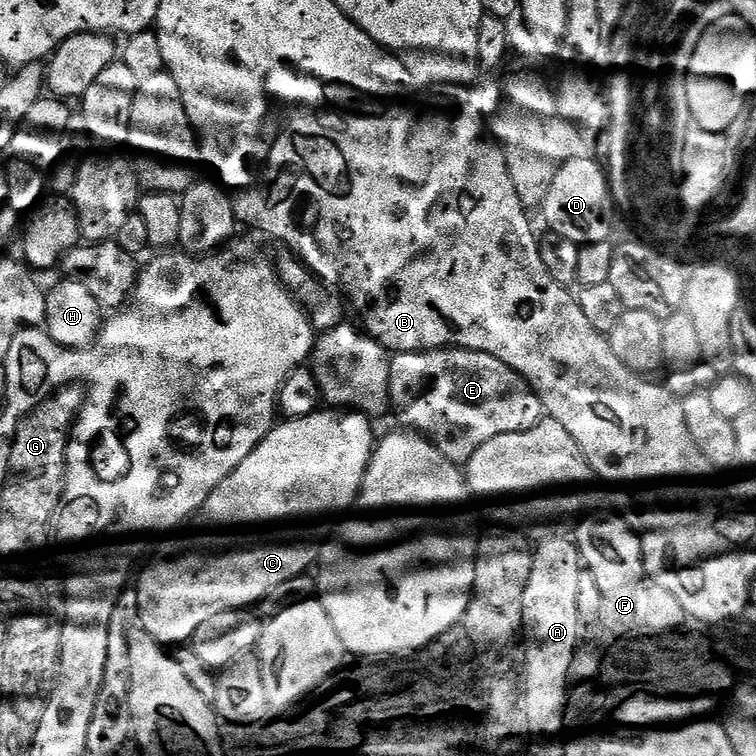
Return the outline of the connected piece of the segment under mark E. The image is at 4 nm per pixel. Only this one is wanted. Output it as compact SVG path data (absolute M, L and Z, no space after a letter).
M430 348L422 352L398 352L391 357L392 366L390 372L390 390L392 394L392 408L394 412L400 415L400 420L405 429L419 432L428 437L432 443L438 445L446 454L446 458L450 458L453 464L457 466L467 465L470 458L474 458L474 454L478 454L478 450L482 450L482 446L486 446L486 442L490 442L490 438L498 438L506 434L514 434L522 430L530 430L539 420L545 419L546 413L542 402L538 398L538 394L530 387L524 378L516 373L513 368L506 366L506 362L502 362L498 358L494 358L485 352L478 350L470 350L469 348Z

